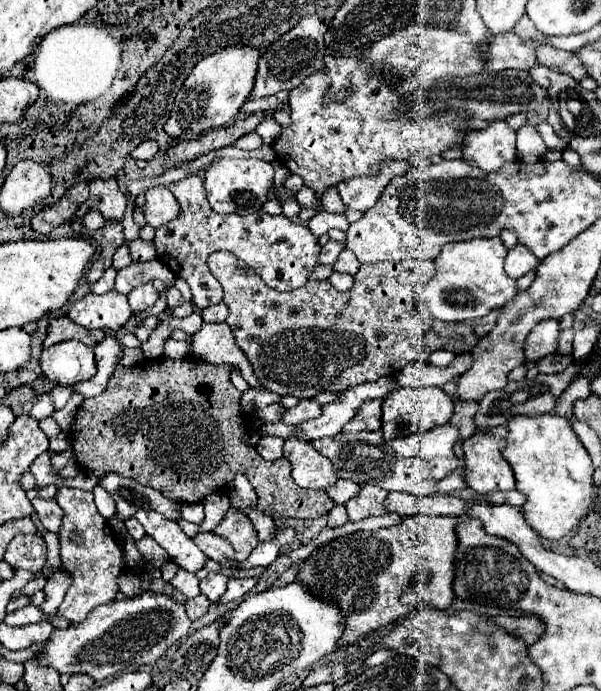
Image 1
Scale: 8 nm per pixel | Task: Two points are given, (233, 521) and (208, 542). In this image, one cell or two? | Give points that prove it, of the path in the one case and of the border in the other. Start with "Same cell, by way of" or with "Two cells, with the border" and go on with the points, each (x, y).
Two cells, with the border (213, 531), (214, 534), (219, 534), (222, 538), (225, 538), (230, 544), (232, 544), (235, 550), (235, 559), (237, 559), (238, 564)

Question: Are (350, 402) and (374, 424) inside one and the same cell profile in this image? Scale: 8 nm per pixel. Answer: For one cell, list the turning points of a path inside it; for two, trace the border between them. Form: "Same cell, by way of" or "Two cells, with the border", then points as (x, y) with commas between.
Two cells, with the border (343, 431), (343, 427), (348, 422), (351, 422), (356, 417), (356, 414), (359, 414), (359, 411), (366, 402), (382, 400)

